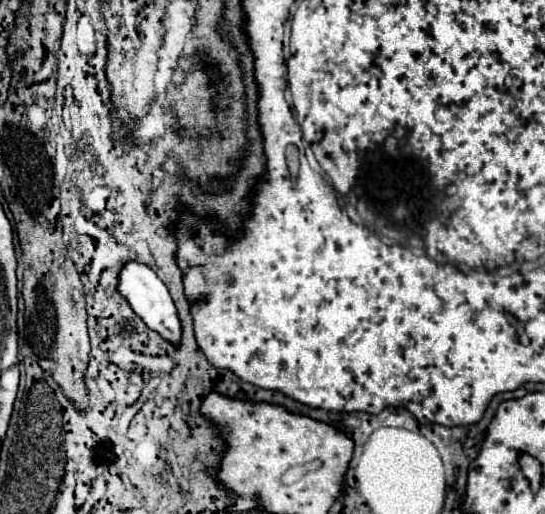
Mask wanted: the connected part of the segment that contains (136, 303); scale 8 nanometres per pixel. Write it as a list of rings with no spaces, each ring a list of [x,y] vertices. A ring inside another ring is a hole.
[[[129,261],[119,275],[119,291],[121,295],[129,301],[131,309],[145,321],[145,325],[153,331],[157,331],[165,341],[169,341],[171,345],[179,347],[181,341],[181,321],[175,309],[175,303],[169,295],[169,289],[165,287],[165,283],[143,263],[137,261]]]

